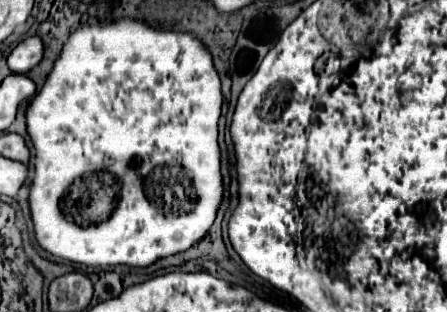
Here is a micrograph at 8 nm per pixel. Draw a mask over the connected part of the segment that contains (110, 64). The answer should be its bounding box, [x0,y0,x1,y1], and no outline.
[26,20,222,268]

